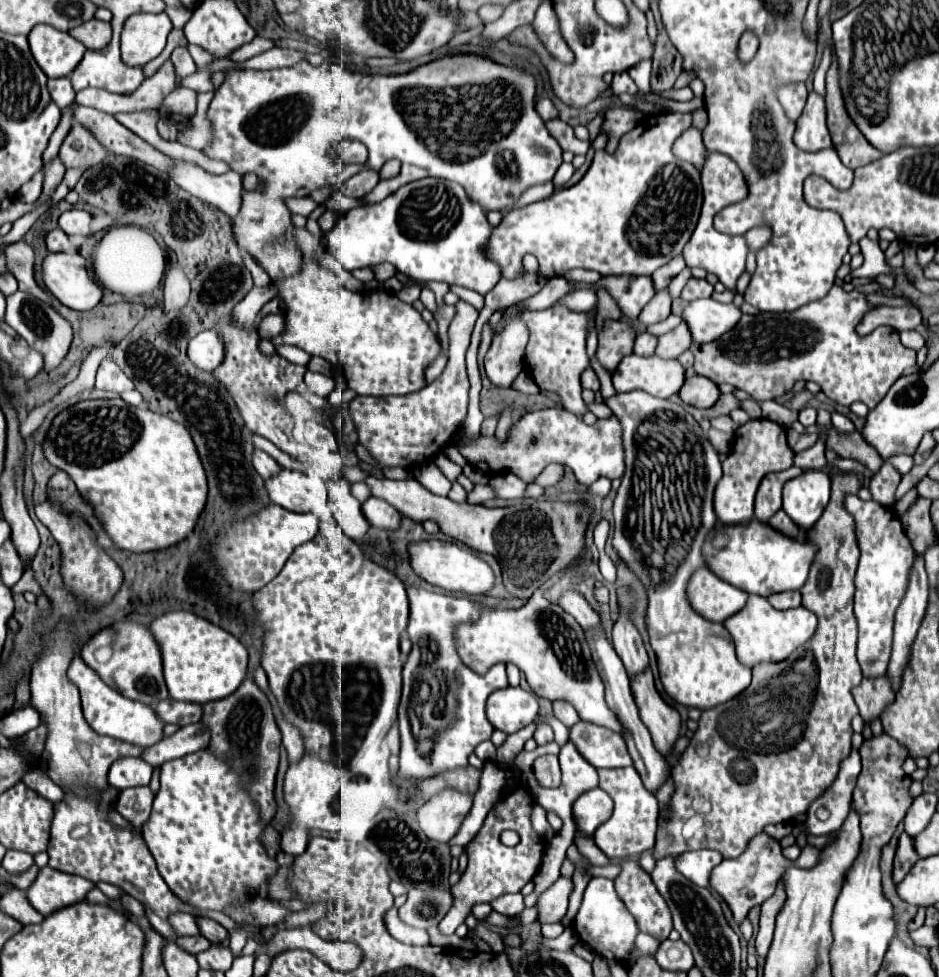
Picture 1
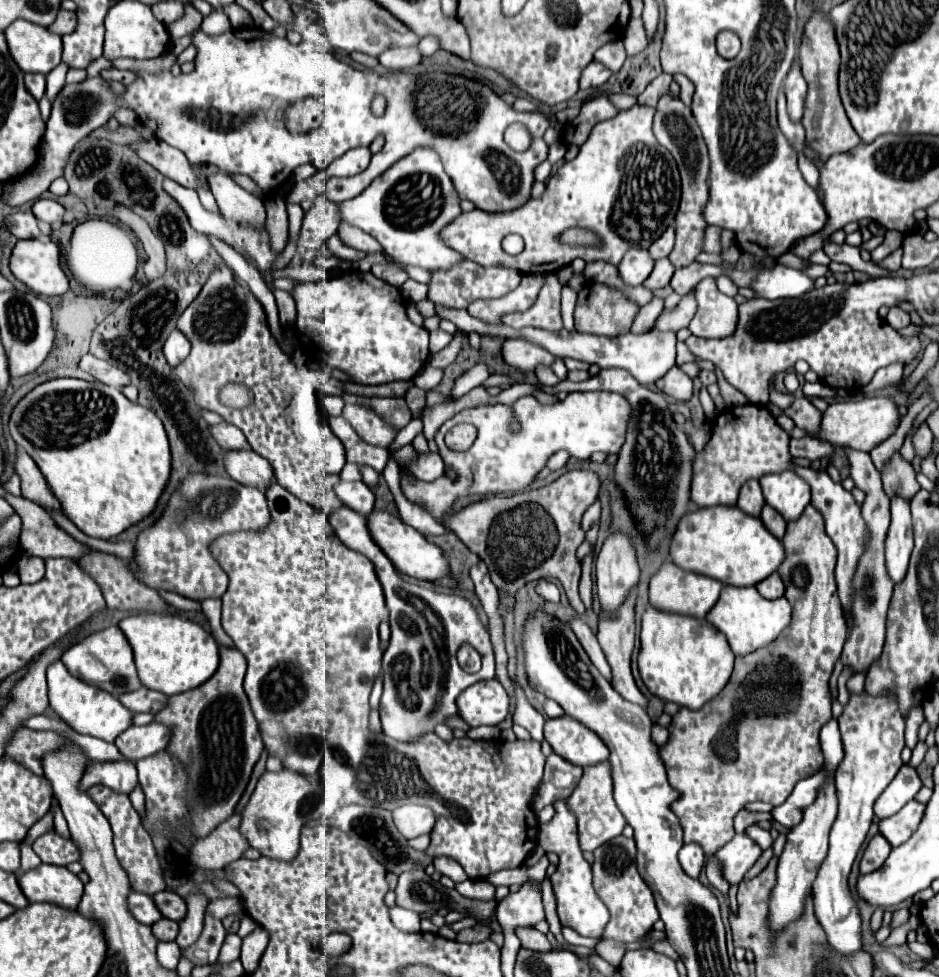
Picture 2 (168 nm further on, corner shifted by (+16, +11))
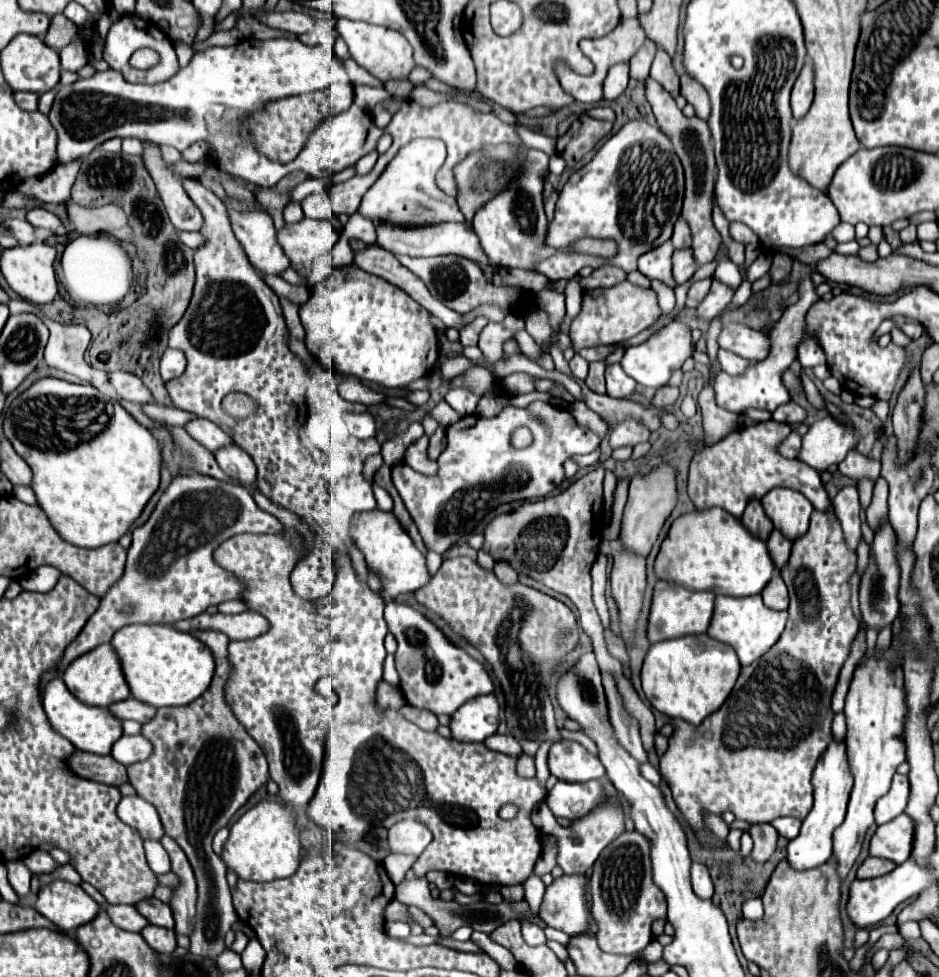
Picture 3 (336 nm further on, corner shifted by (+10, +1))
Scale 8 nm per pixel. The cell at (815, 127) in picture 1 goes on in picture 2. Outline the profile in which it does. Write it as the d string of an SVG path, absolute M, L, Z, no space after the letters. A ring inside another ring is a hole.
M794 62L792 70L788 72L788 76L784 80L784 90L786 90L786 98L788 98L788 116L790 116L790 120L792 122L802 122L808 88L806 88L806 82L802 78L798 62Z

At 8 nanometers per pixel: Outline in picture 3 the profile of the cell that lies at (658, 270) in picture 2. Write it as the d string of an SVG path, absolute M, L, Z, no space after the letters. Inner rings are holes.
M690 248L676 250L672 260L674 260L674 280L676 280L676 284L688 282L698 268L698 264L694 262L694 252Z

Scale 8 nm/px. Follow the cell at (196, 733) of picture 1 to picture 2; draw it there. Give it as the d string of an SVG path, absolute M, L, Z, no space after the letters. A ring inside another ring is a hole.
M152 722L146 726L130 726L116 738L114 744L118 746L124 758L136 762L140 758L164 750L168 742L170 742L170 730L160 722Z

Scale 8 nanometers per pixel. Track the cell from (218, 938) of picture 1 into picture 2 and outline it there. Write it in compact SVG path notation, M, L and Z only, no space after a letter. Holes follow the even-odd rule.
M164 890L164 892L154 894L152 898L154 898L154 902L160 908L160 912L162 912L164 918L170 918L174 922L184 920L184 916L186 916L186 902L176 892Z

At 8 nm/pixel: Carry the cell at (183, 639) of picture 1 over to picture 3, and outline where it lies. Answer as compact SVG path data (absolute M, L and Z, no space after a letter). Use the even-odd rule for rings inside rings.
M132 624L116 632L110 644L120 658L130 696L154 708L184 706L210 686L214 674L212 652L190 632L180 632L166 624Z

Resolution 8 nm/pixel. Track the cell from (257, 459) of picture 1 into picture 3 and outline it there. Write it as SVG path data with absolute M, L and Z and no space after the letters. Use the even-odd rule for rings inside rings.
M194 418L194 420L190 420L186 426L184 426L184 430L196 440L196 442L202 442L202 446L206 446L208 450L218 450L218 448L222 448L222 446L228 446L228 444L232 444L232 440L230 440L230 436L228 434L224 434L214 422L210 422L210 420L202 420L202 418Z

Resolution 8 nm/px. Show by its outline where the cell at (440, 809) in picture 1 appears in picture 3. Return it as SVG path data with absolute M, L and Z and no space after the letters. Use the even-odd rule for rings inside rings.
M416 820L396 822L388 830L388 846L390 846L392 854L418 856L424 852L424 848L430 844L430 840L432 840L430 830Z

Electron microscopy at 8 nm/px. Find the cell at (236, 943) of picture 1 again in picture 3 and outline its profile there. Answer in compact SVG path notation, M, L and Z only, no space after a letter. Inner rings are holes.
M192 630L192 634L212 650L216 662L212 684L200 698L186 706L158 708L156 716L142 724L140 730L154 748L150 758L130 764L126 770L128 782L146 802L154 804L166 834L180 844L192 864L198 882L198 902L196 926L190 934L190 952L204 958L218 958L226 950L224 934L238 920L238 914L226 884L226 866L214 854L212 838L270 776L264 752L224 700L224 684L230 676L226 662L230 638L216 630Z

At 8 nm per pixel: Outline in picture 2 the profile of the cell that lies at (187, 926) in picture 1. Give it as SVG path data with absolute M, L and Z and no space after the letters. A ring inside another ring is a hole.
M130 892L128 896L128 910L132 912L132 916L136 920L140 920L142 924L156 924L156 920L162 920L164 916L160 916L160 910L156 908L152 896L142 894L142 892Z

